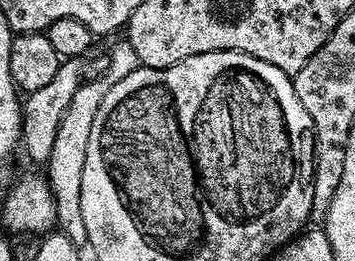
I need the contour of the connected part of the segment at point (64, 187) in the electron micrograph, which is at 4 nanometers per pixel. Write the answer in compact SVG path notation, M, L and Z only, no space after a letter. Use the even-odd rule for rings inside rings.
M125 45L122 46L111 48L106 75L96 79L95 82L83 81L76 96L72 96L72 104L68 104L68 108L60 120L60 128L56 130L56 141L52 144L52 152L44 166L50 183L50 194L56 204L57 229L66 234L68 240L72 240L76 244L86 242L84 215L80 213L80 180L84 176L84 156L88 156L88 136L92 132L92 120L96 120L96 108L100 108L100 104L104 104L104 96L111 86L124 80L124 76L128 76L140 66L136 52Z

